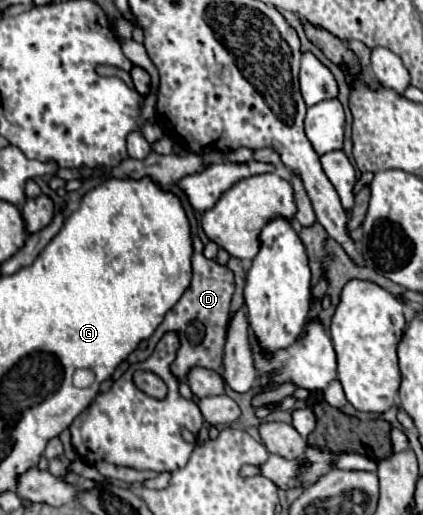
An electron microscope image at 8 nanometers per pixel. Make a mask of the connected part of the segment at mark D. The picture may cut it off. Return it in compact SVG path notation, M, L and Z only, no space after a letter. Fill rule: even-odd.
M195 253L193 259L191 259L191 265L193 265L193 279L191 279L191 285L189 289L181 295L181 299L175 303L173 309L167 311L163 323L159 325L159 329L153 333L153 337L150 337L147 341L148 346L145 350L136 349L127 358L129 364L135 364L146 360L151 353L153 353L159 339L173 331L177 333L179 337L179 349L177 349L177 357L171 365L171 373L183 381L189 373L191 367L205 367L205 369L211 369L211 371L219 371L221 369L221 359L223 359L223 345L225 345L225 333L227 333L227 323L229 323L229 303L231 303L231 295L235 291L235 281L233 281L233 273L223 267L223 265L217 265L217 261L211 261L211 259L205 259L203 253ZM189 321L201 321L205 325L205 337L201 343L197 345L191 345L185 337L185 327Z

